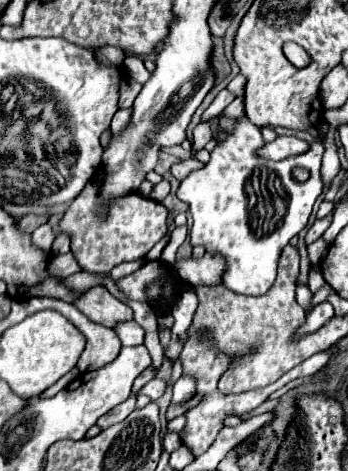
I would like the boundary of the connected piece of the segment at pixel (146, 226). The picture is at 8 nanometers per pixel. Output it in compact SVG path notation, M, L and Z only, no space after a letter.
M98 169L92 181L86 183L86 189L82 189L82 193L78 193L78 197L70 203L58 225L60 233L70 237L70 249L78 265L88 273L108 273L124 261L142 259L166 235L168 209L162 203L142 197L140 193L128 193L104 203L104 179L104 169Z

